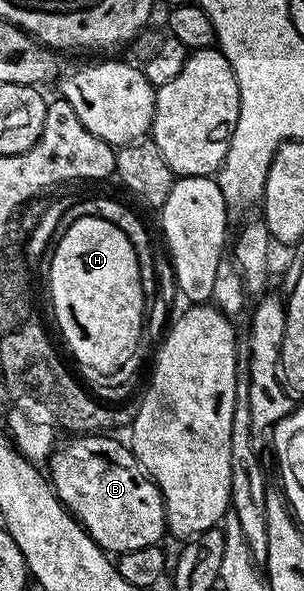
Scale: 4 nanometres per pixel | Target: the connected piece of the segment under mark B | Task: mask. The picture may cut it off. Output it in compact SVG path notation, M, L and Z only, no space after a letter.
M84 432L69 438L72 439L65 446L64 443L57 445L52 451L50 481L56 495L68 507L72 517L83 526L84 531L112 556L163 543L168 529L164 497L155 482L148 477L144 467L140 465L140 461L132 455L131 449L116 439L119 437L109 436L104 432Z

